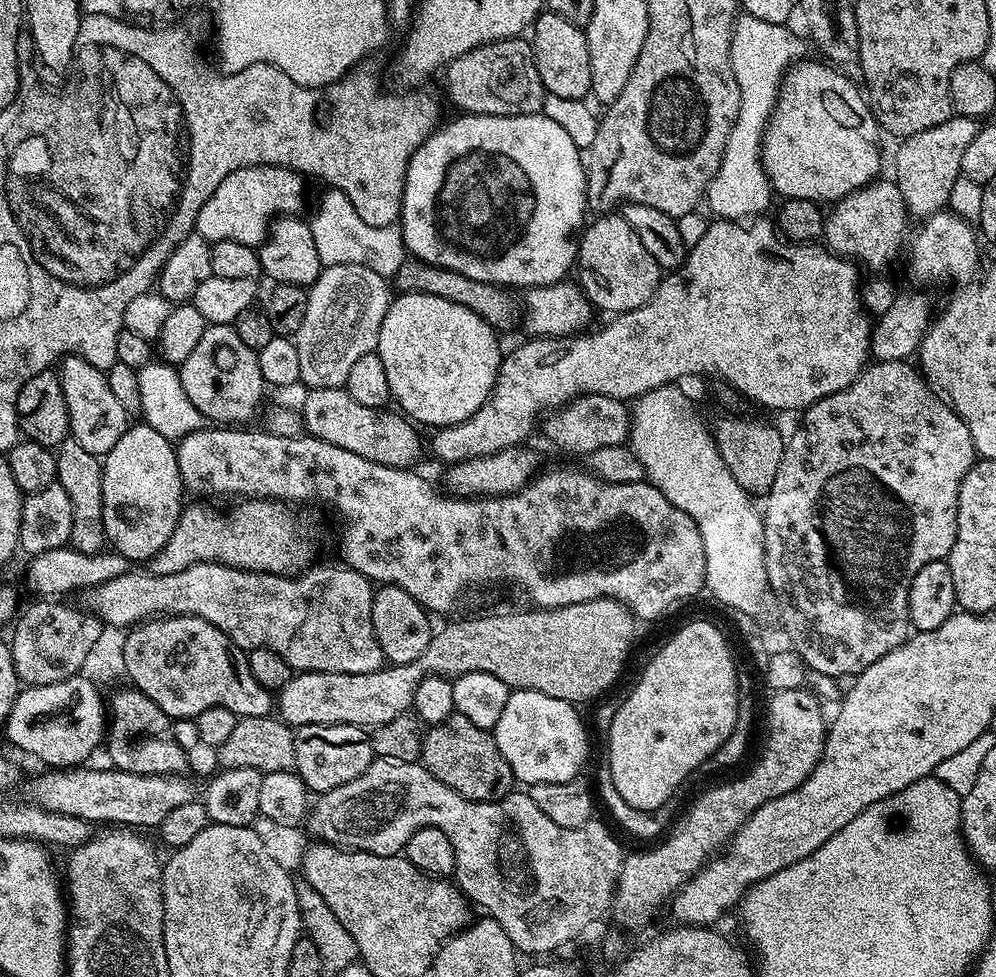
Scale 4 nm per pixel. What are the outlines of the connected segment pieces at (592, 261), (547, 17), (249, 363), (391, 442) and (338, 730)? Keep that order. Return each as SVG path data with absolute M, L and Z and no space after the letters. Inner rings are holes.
M600 214L596 221L583 229L576 249L574 265L578 283L584 290L593 309L600 308L607 314L619 314L638 310L638 306L646 306L650 298L658 290L662 279L660 263L642 246L642 238L634 234L630 222L622 214Z
M545 10L536 17L530 29L530 43L534 54L534 62L538 66L538 78L542 78L542 86L549 97L557 96L560 100L580 102L591 93L590 46L588 45L587 31L581 25L566 22L566 18Z
M209 324L198 346L194 346L194 351L190 353L190 358L178 365L186 398L198 406L205 421L220 426L247 425L266 391L262 370L258 370L256 352L236 330L230 324Z
M309 388L303 393L304 401L298 407L302 417L302 428L307 435L318 438L322 442L330 442L330 446L342 446L342 450L350 450L350 454L358 454L358 458L370 458L370 462L378 462L391 468L411 469L420 460L420 436L417 425L407 416L388 408L371 408L362 406L350 398L348 389L342 388Z
M331 724L330 726L302 726L294 732L294 762L296 771L309 793L319 794L354 782L358 774L369 768L374 759L369 733L358 726Z

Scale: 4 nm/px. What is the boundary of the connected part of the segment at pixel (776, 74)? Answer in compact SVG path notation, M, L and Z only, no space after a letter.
M747 14L736 17L730 38L730 66L734 70L734 78L738 78L740 101L738 118L730 130L730 138L726 138L722 162L708 184L706 205L713 212L713 217L744 222L767 213L764 211L768 203L774 200L772 184L760 160L760 145L764 143L764 130L776 106L785 72L806 56L803 42L790 29L788 26L762 22Z

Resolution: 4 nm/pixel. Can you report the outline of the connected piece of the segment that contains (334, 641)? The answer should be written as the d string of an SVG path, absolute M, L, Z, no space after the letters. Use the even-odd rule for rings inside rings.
M195 564L178 574L162 574L161 576L150 574L147 570L140 570L140 572L129 570L122 573L118 578L110 578L110 582L102 582L93 588L83 589L82 596L84 596L85 602L83 601L83 603L86 605L87 611L95 614L105 625L113 624L116 628L125 627L124 629L127 629L129 626L138 625L141 621L148 621L153 617L197 616L200 619L205 619L206 622L212 623L218 630L222 630L222 633L229 636L239 648L245 650L269 648L274 650L274 654L282 654L282 658L292 669L302 672L370 674L371 672L377 672L379 668L385 667L386 661L382 654L382 646L378 646L378 638L374 634L374 624L372 622L373 581L366 579L365 576L358 574L353 568L347 566L335 568L332 564L324 564L321 568L316 567L309 566L299 574L289 574L287 576L279 576L273 572L247 572L241 568L231 568L225 564Z

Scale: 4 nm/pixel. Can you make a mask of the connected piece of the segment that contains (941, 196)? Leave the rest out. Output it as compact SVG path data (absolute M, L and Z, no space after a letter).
M953 115L951 120L930 126L930 130L922 130L913 136L905 136L897 143L900 145L896 148L894 179L909 217L927 218L948 208L950 190L954 190L954 182L962 174L962 154L966 154L966 146L974 142L980 130L977 121L968 116Z

